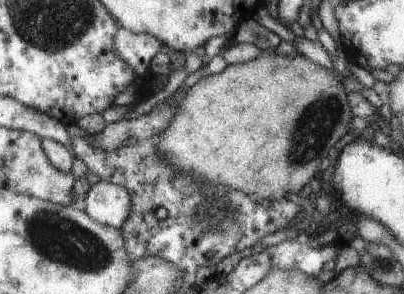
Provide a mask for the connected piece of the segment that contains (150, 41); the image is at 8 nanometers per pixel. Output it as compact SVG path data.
M120 27L115 34L114 47L117 54L141 77L153 56L162 46L160 40L147 33L134 33Z

